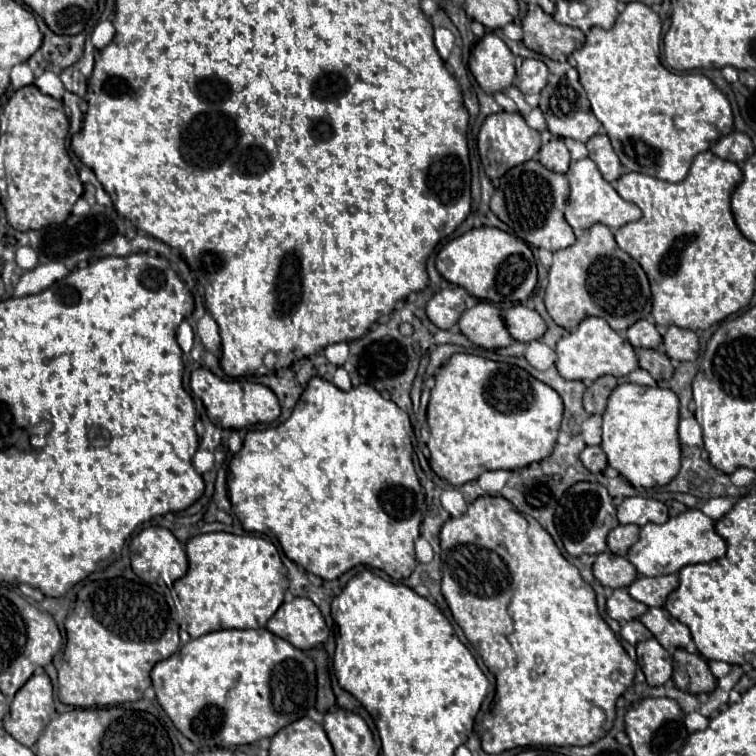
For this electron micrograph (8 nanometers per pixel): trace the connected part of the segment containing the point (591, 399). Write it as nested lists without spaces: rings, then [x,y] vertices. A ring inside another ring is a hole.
[[[604,375],[600,379],[596,379],[584,393],[584,409],[594,415],[594,413],[604,413],[606,409],[606,401],[612,393],[612,389],[618,385],[616,377],[612,375]]]

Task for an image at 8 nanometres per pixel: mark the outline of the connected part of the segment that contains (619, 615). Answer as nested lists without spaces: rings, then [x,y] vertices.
[[[614,589],[612,597],[608,597],[608,603],[606,603],[606,613],[618,623],[638,619],[642,617],[642,613],[646,613],[646,609],[648,607],[644,603],[630,597],[628,589]]]

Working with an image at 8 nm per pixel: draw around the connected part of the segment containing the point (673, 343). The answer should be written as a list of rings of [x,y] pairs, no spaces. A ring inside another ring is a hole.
[[[672,325],[664,333],[664,351],[670,359],[696,361],[698,351],[700,351],[698,335],[690,329],[682,329],[682,327]]]

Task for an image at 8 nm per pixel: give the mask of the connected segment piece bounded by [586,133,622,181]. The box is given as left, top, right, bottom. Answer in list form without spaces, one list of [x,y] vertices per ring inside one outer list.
[[[606,133],[594,135],[592,139],[588,139],[586,145],[588,145],[588,151],[590,151],[590,159],[598,165],[602,177],[606,181],[616,181],[622,175],[622,163],[618,159],[618,155],[614,153]]]

